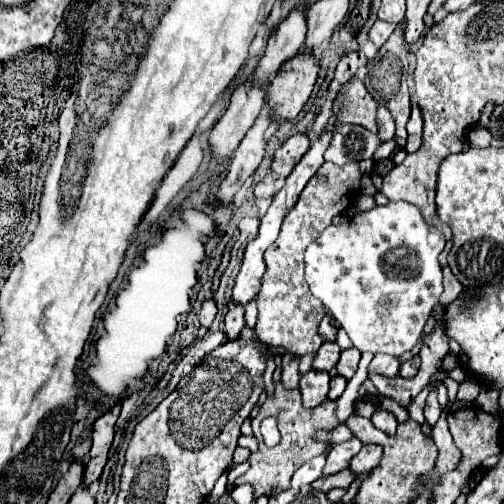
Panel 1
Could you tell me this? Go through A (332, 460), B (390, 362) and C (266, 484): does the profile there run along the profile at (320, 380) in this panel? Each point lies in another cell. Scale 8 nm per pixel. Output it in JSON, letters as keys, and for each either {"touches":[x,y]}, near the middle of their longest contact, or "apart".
{"A":"apart","B":"apart","C":{"touches":[303,405]}}

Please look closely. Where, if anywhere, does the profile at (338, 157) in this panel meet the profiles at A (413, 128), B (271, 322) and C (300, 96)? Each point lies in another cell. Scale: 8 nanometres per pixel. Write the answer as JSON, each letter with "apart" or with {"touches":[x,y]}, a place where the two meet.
{"A":"apart","B":{"touches":[341,165]},"C":"apart"}

